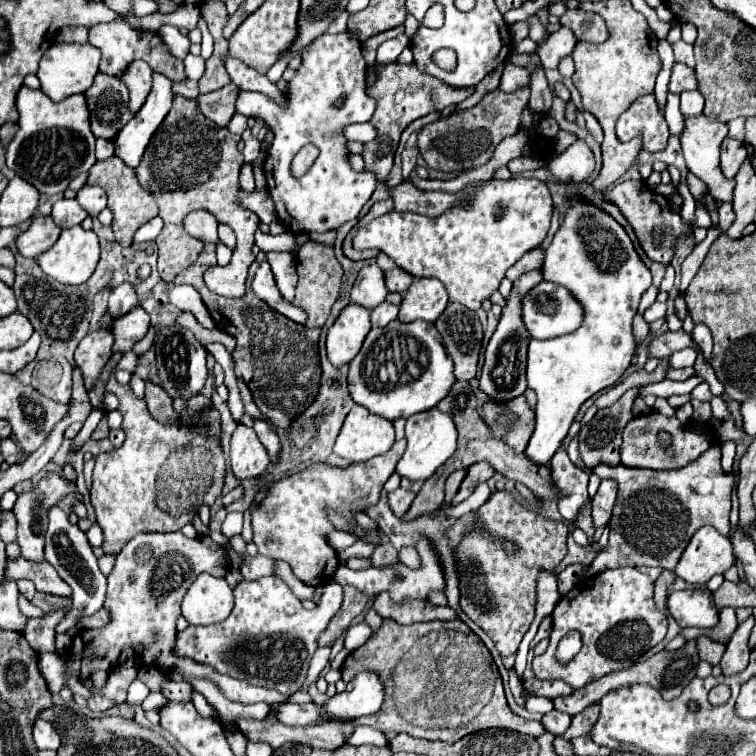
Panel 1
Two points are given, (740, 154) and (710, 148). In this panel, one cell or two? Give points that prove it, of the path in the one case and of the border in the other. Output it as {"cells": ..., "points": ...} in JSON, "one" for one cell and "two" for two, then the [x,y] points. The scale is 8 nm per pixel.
{"cells":"two","points":[[729,137],[724,138],[724,141],[722,142],[720,152],[720,164],[722,174],[724,174],[726,178],[735,179]]}

